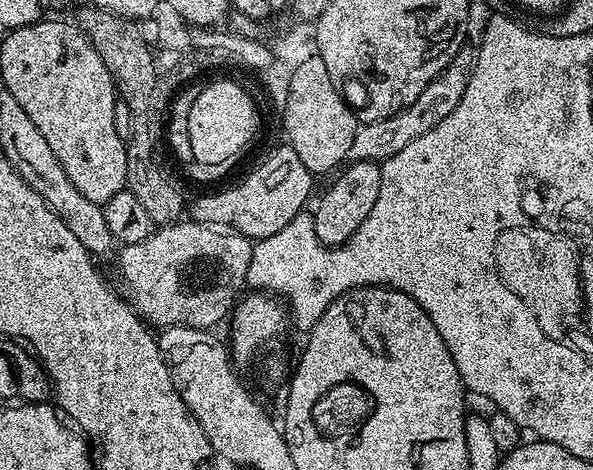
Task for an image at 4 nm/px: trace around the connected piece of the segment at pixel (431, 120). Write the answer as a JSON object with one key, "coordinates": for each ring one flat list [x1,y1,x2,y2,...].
{"coordinates":[[465,52,458,54,439,77,431,80,431,84,427,84,427,88,423,88,423,92,419,96,419,100,415,100,415,104,411,104,407,109,401,110,389,118,358,125,355,140,351,140,349,158,354,162,380,164,385,159,395,156,395,152,403,152,403,148,407,148,407,144,411,144,411,140,419,140,419,136,431,132,431,128,435,128,435,124,439,124,439,120,451,116,451,112,455,112,459,100,463,100,463,92,467,88,471,69,471,58,467,54]]}

